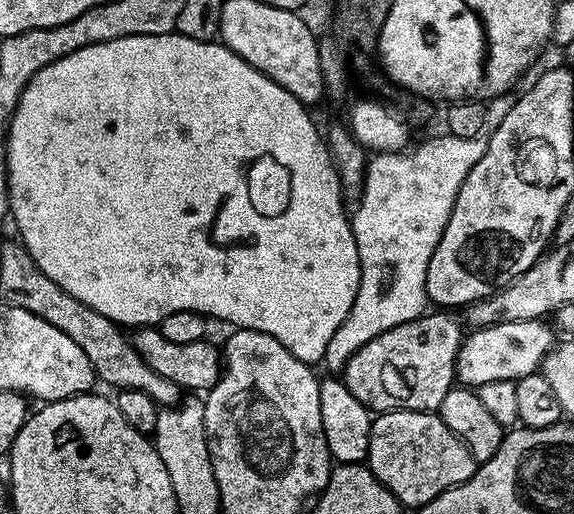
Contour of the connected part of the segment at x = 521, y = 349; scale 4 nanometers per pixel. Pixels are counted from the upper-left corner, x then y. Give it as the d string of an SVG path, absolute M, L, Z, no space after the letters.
M545 319L528 322L504 322L487 328L473 329L463 339L456 354L454 374L457 383L477 390L484 382L518 381L528 374L539 371L542 359L556 343L555 329L546 325Z

